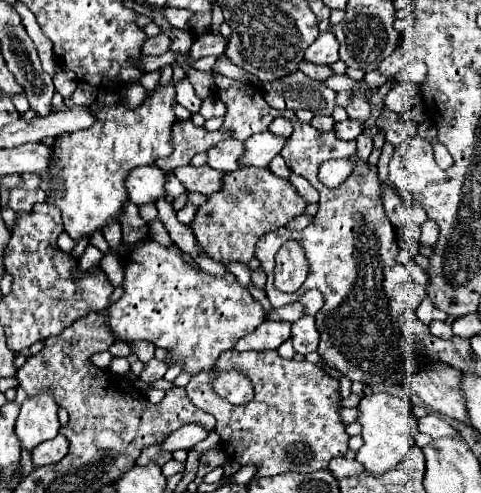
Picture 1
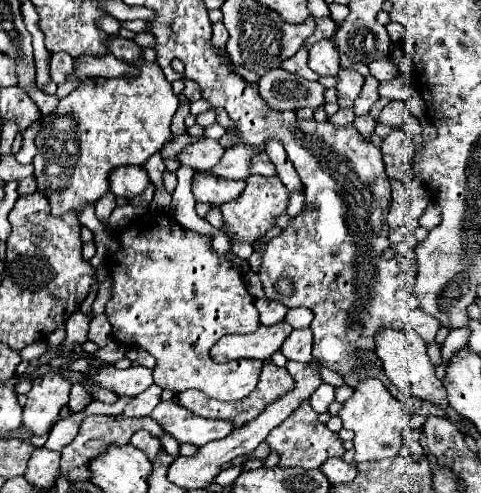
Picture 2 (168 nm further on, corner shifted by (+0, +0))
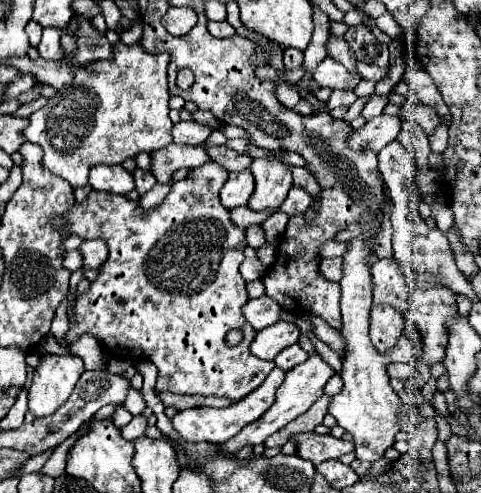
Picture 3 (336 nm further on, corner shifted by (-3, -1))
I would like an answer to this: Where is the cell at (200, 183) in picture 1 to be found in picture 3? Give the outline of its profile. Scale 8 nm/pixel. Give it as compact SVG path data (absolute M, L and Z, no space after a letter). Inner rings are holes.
M250 170L230 172L228 180L220 192L222 206L226 206L228 210L238 208L238 206L246 206L252 192L254 192L254 176Z

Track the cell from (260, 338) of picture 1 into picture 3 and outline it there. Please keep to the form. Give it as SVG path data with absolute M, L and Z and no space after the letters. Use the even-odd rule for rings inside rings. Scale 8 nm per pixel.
M274 322L272 326L266 326L264 330L260 330L256 334L256 340L252 342L250 350L256 358L260 360L274 360L274 356L296 344L300 338L300 330L296 324L288 324L288 322Z

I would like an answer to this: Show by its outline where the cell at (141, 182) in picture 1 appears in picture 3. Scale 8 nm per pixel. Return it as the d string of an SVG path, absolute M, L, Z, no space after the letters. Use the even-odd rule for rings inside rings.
M98 164L98 166L90 168L88 184L92 186L92 190L104 190L104 192L112 192L112 194L128 194L130 190L134 190L134 176L118 164L114 164L114 166Z

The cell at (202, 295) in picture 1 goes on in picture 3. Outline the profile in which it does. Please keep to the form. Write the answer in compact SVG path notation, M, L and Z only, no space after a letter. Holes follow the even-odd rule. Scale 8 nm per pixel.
M208 162L194 168L184 180L174 182L162 204L148 212L140 208L138 200L94 190L84 202L76 202L68 212L64 212L62 220L68 234L82 240L104 238L110 248L108 260L98 268L98 278L90 282L90 288L82 296L76 296L72 304L72 320L64 336L66 344L72 344L82 334L90 334L112 356L154 362L158 366L158 392L226 396L236 402L266 380L274 362L264 362L250 354L248 348L256 332L240 314L240 306L248 302L248 294L238 268L248 244L246 232L230 220L230 214L218 198L226 178L228 172L222 166ZM234 328L244 332L244 340L238 346L228 348L226 334Z

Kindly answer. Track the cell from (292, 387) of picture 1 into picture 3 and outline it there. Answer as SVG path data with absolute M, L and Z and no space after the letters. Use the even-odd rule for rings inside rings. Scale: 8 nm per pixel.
M306 432L306 434L298 434L292 438L298 446L298 456L304 460L310 460L314 466L318 466L324 460L332 460L332 458L340 458L342 454L348 454L354 450L354 442L346 442L346 440L338 440L330 434L316 434L316 432Z

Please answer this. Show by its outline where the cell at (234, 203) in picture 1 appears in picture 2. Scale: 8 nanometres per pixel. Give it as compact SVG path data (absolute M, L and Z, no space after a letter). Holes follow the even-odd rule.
M249 175L245 183L247 185L237 199L221 205L221 215L223 215L221 231L229 237L229 241L235 241L235 243L255 243L259 237L263 237L267 231L275 227L275 219L285 215L287 203L289 203L289 191L279 177Z

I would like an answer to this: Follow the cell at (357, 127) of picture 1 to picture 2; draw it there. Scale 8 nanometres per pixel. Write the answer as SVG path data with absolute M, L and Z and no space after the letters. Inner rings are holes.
M339 109L339 113L329 117L329 123L333 123L335 127L349 127L353 125L353 121L355 121L353 109Z

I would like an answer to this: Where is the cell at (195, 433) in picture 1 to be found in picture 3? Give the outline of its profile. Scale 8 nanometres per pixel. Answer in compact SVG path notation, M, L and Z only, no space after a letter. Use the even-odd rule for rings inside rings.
M274 368L268 374L268 378L264 380L264 384L258 386L256 390L252 390L240 402L232 402L226 408L190 408L190 410L182 410L172 418L172 426L174 426L174 430L178 430L178 434L186 442L226 442L226 440L234 438L246 424L258 420L274 404L274 394L276 394L278 386L282 384L282 380L284 380L284 372L280 368Z

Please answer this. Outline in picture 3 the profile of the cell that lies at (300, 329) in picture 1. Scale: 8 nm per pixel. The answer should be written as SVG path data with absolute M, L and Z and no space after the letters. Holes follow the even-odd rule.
M296 344L296 346L288 346L284 352L280 352L280 354L274 358L274 364L276 364L280 370L288 372L288 370L292 370L294 366L298 366L300 362L304 362L304 358L308 358L308 354L300 348L300 344Z

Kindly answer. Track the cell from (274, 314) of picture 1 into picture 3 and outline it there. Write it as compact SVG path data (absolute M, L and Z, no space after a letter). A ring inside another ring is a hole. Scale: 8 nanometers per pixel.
M260 296L260 298L250 298L244 306L242 306L242 314L248 320L248 324L258 332L274 322L280 320L280 306L276 300L268 298L268 296Z

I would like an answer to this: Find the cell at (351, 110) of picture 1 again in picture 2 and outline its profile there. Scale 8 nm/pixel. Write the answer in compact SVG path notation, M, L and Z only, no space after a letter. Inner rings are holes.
M341 69L339 71L337 91L339 91L339 107L341 109L353 107L361 89L363 89L363 75L359 75L355 69Z

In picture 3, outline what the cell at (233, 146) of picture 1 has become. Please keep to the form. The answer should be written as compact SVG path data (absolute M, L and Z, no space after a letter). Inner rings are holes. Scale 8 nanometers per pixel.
M168 144L162 150L152 152L150 172L154 178L164 184L168 178L180 168L198 168L208 162L208 154L204 154L202 146L192 144Z

